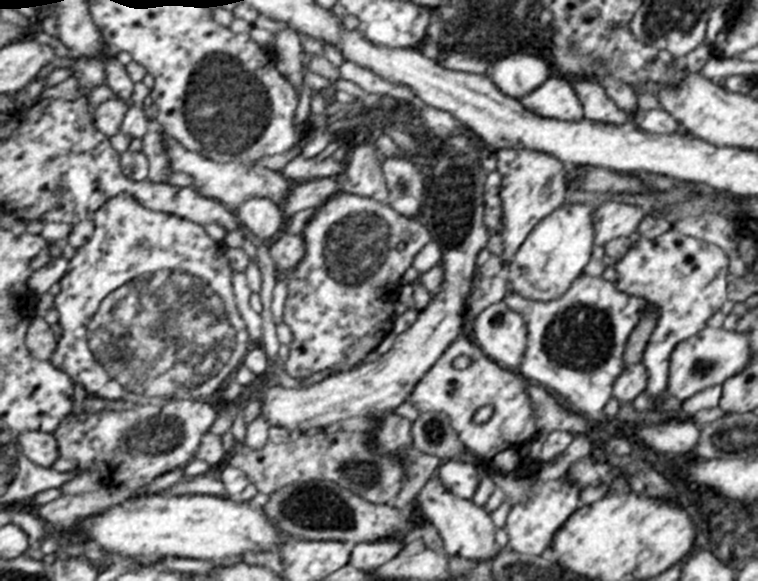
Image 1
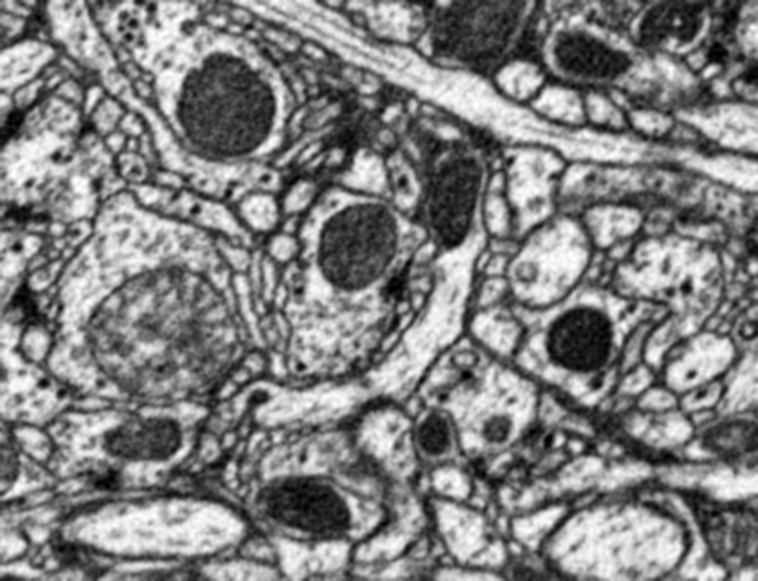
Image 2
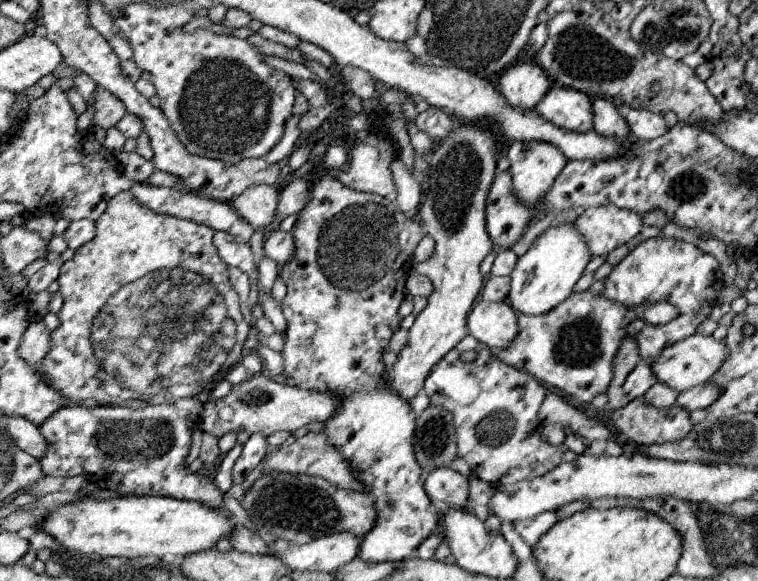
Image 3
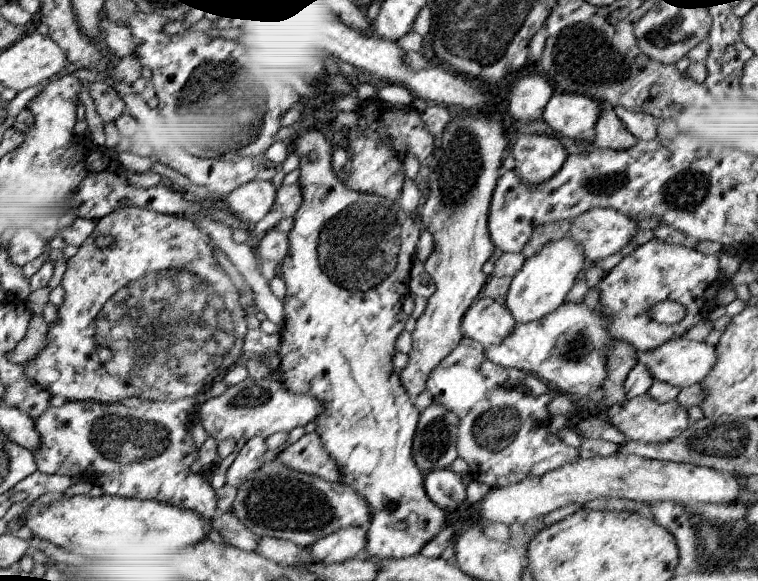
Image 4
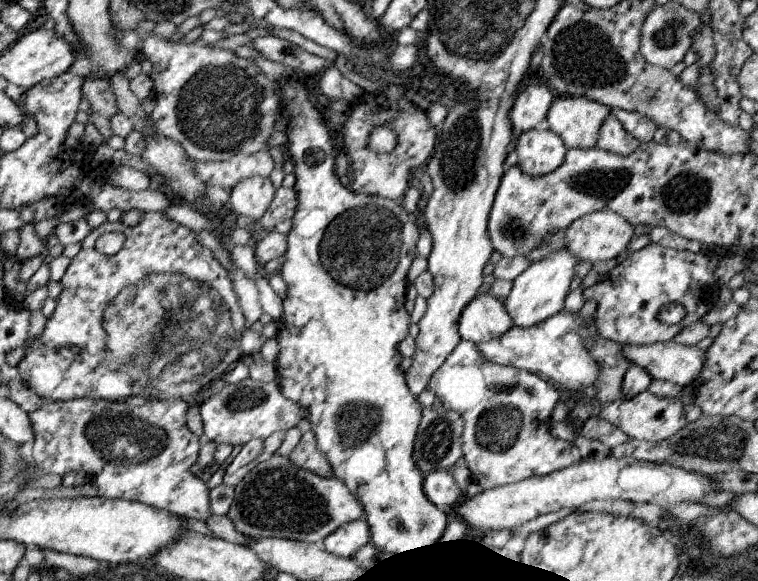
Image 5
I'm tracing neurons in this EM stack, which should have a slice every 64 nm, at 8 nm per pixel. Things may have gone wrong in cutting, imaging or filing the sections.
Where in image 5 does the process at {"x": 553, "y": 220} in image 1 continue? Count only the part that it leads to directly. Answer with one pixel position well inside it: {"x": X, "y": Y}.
{"x": 539, "y": 293}

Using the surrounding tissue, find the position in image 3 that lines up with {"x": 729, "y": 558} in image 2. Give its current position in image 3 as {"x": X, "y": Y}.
{"x": 729, "y": 558}

